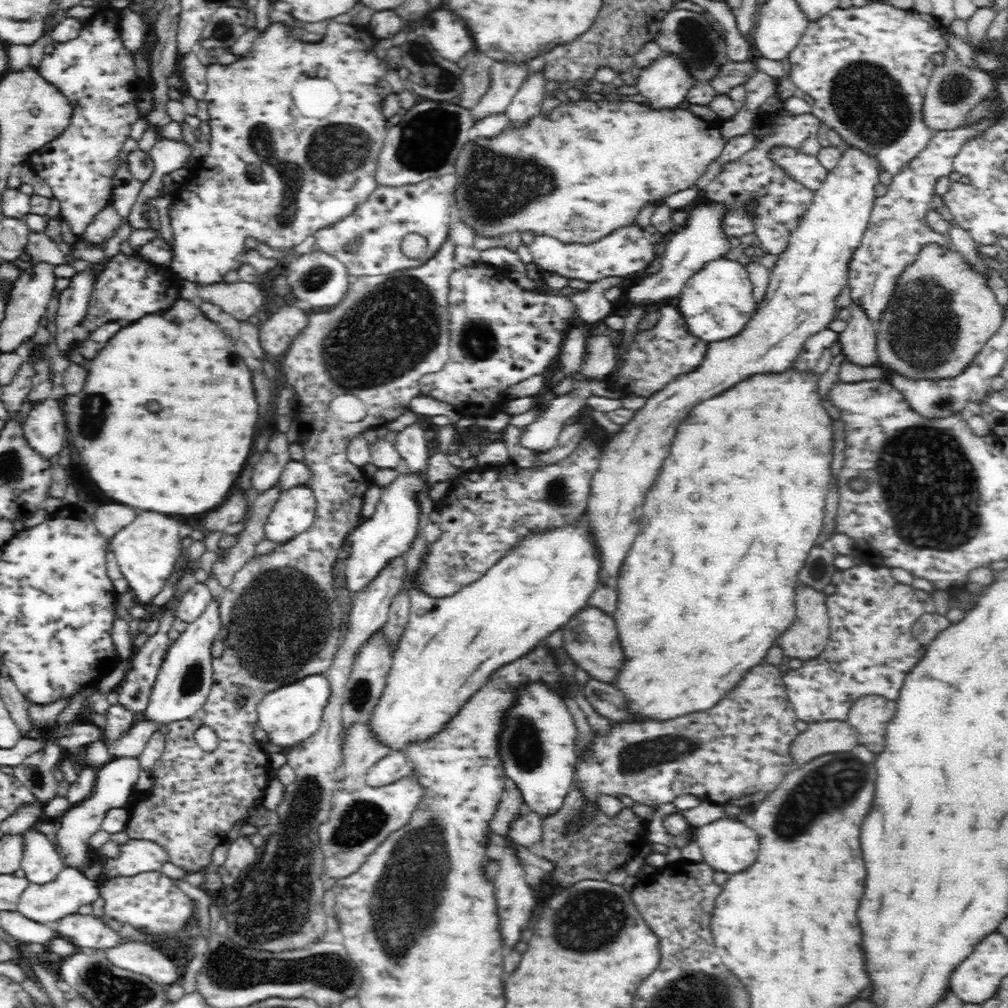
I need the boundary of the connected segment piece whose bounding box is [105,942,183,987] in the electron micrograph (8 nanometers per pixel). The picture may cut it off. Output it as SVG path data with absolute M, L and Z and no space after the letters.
M145 943L122 944L106 950L105 954L118 967L143 975L165 987L180 983L183 978L182 970L176 966L171 956Z

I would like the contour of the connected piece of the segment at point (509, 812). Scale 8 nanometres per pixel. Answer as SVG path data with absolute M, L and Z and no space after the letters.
M518 785L512 786L508 792L504 793L502 802L494 814L494 821L491 823L491 830L502 836L504 840L514 842L510 837L510 830L513 828L513 823L520 821L522 812L527 812L528 806L522 797L522 791L518 789Z

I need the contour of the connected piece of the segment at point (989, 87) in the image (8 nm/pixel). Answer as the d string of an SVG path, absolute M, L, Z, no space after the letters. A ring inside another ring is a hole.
M950 47L943 55L943 62L934 67L922 107L925 125L934 131L949 131L963 127L972 108L982 101L993 100L996 96L997 75L980 68L964 66Z

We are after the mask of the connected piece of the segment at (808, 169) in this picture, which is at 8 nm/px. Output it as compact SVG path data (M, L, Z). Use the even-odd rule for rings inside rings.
M774 148L770 156L786 169L786 173L790 173L796 181L813 191L824 184L830 171L818 161L818 157L808 156L791 148Z

